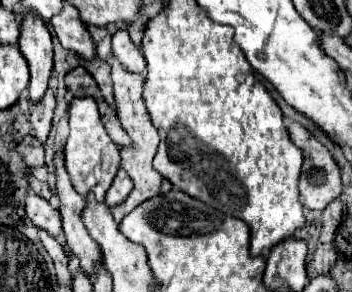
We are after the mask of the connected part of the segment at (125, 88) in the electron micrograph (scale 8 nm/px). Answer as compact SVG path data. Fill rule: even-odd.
M112 58L112 82L114 82L114 102L116 102L116 112L118 112L118 118L122 122L122 128L130 134L132 138L132 148L122 148L120 154L122 154L122 168L126 170L127 174L131 177L133 182L133 189L128 196L126 202L114 206L114 218L116 220L122 220L128 212L132 212L138 204L142 204L144 200L152 198L158 194L158 188L160 188L160 182L162 182L162 176L154 170L152 166L152 158L156 154L156 148L158 148L158 130L154 128L152 120L150 120L150 114L146 110L146 104L144 104L144 98L142 98L142 88L144 88L144 78L140 74L130 74L126 76L128 80L116 80L116 72L122 72L122 64L118 64L116 58Z

